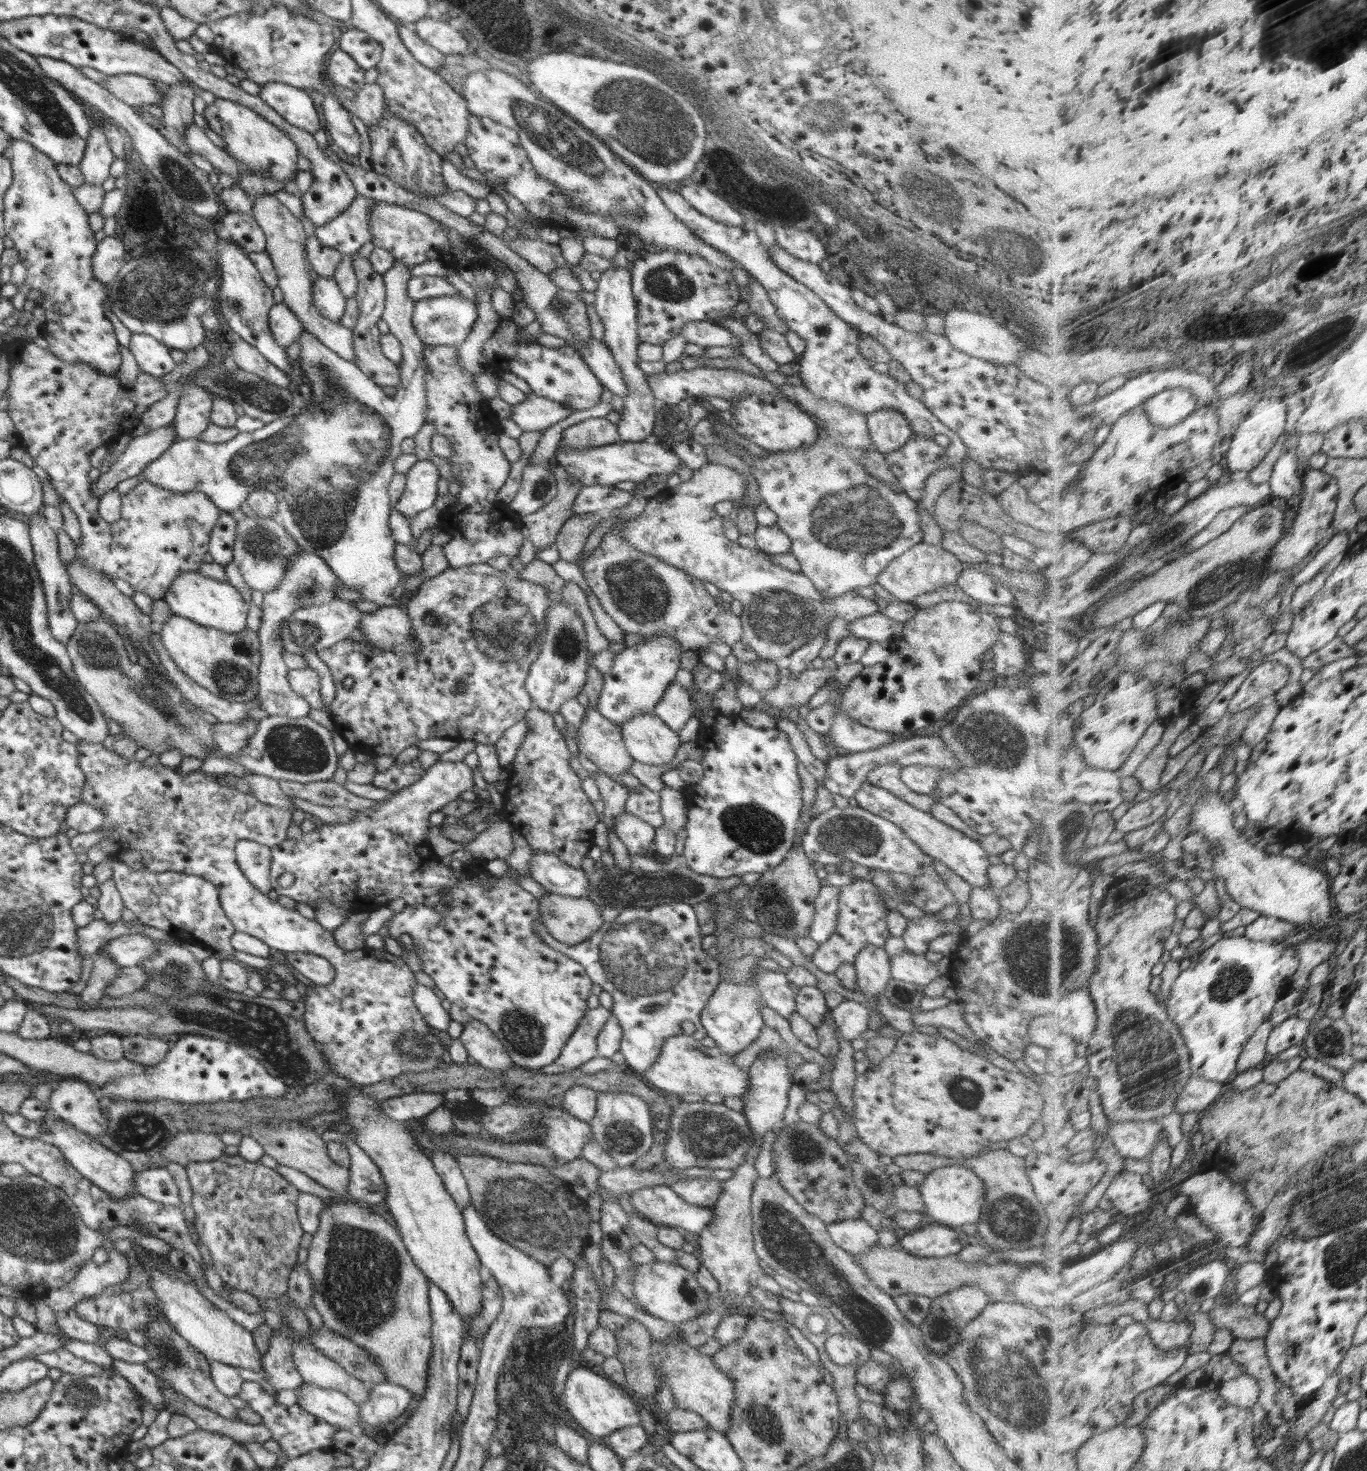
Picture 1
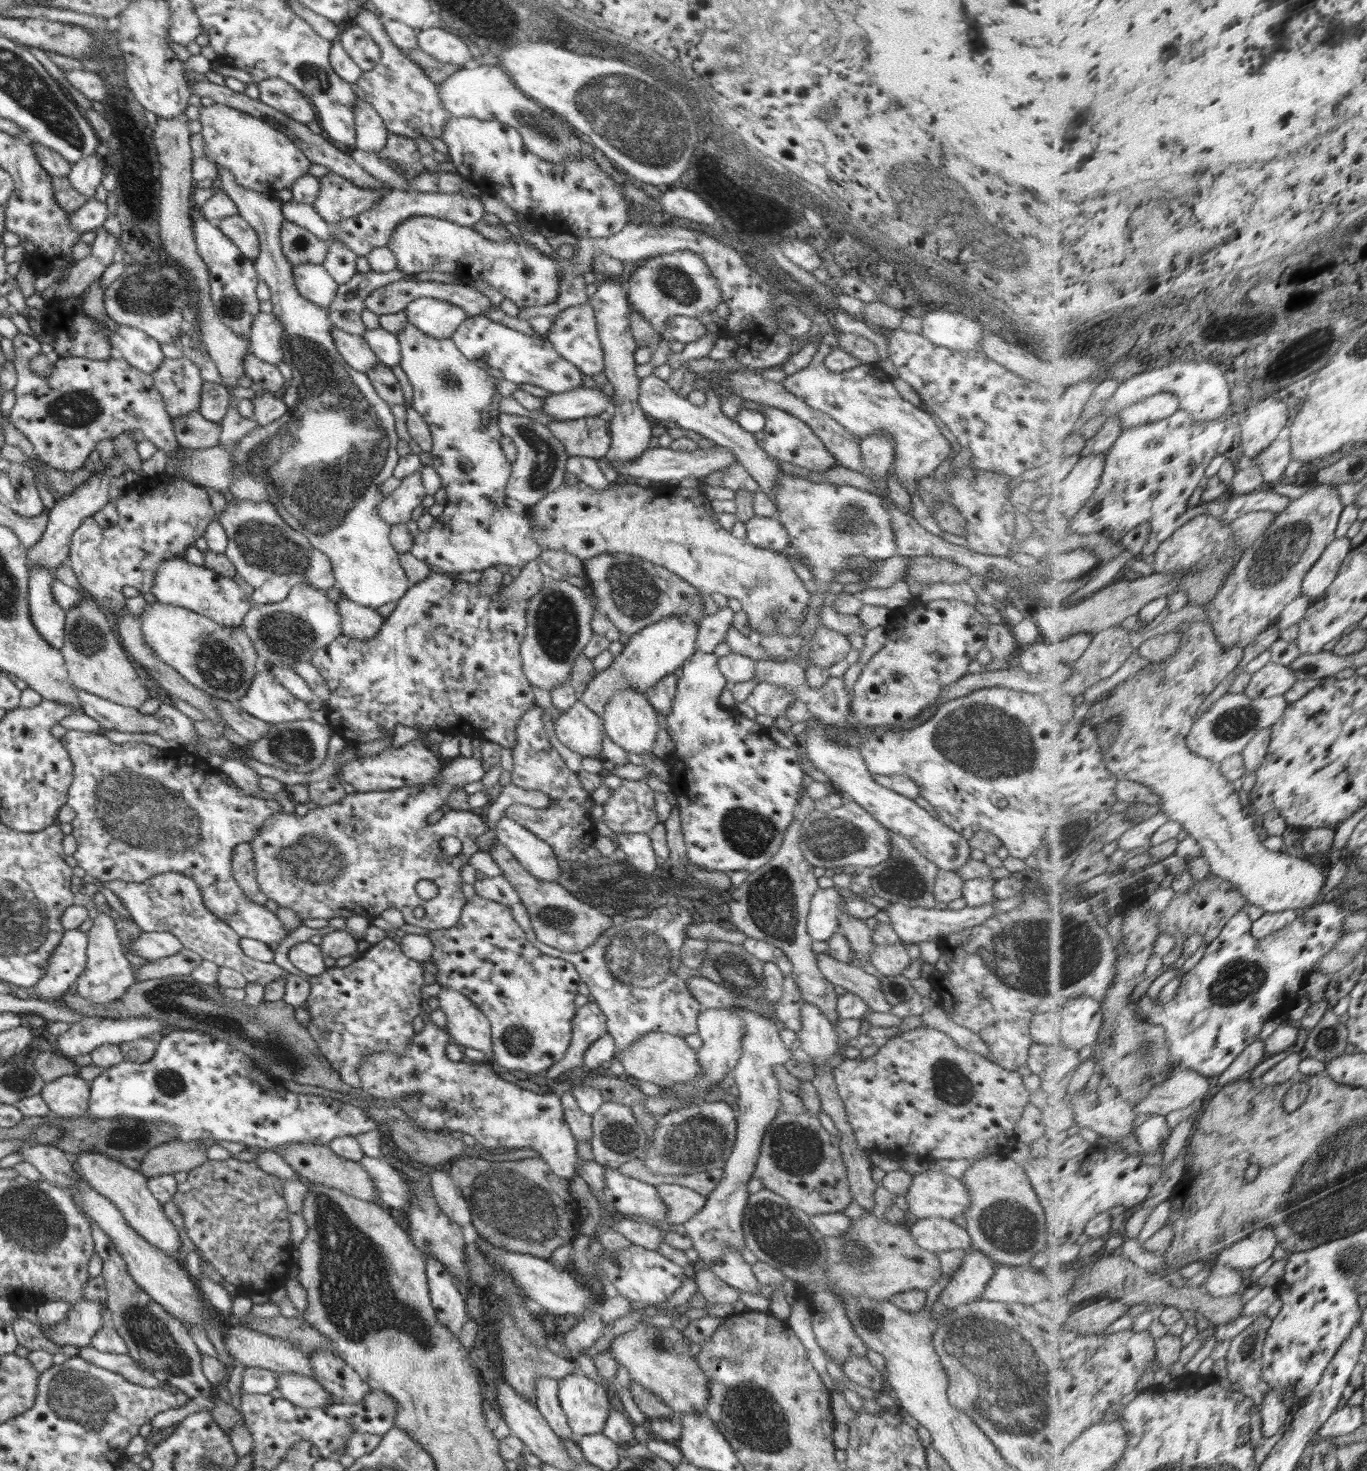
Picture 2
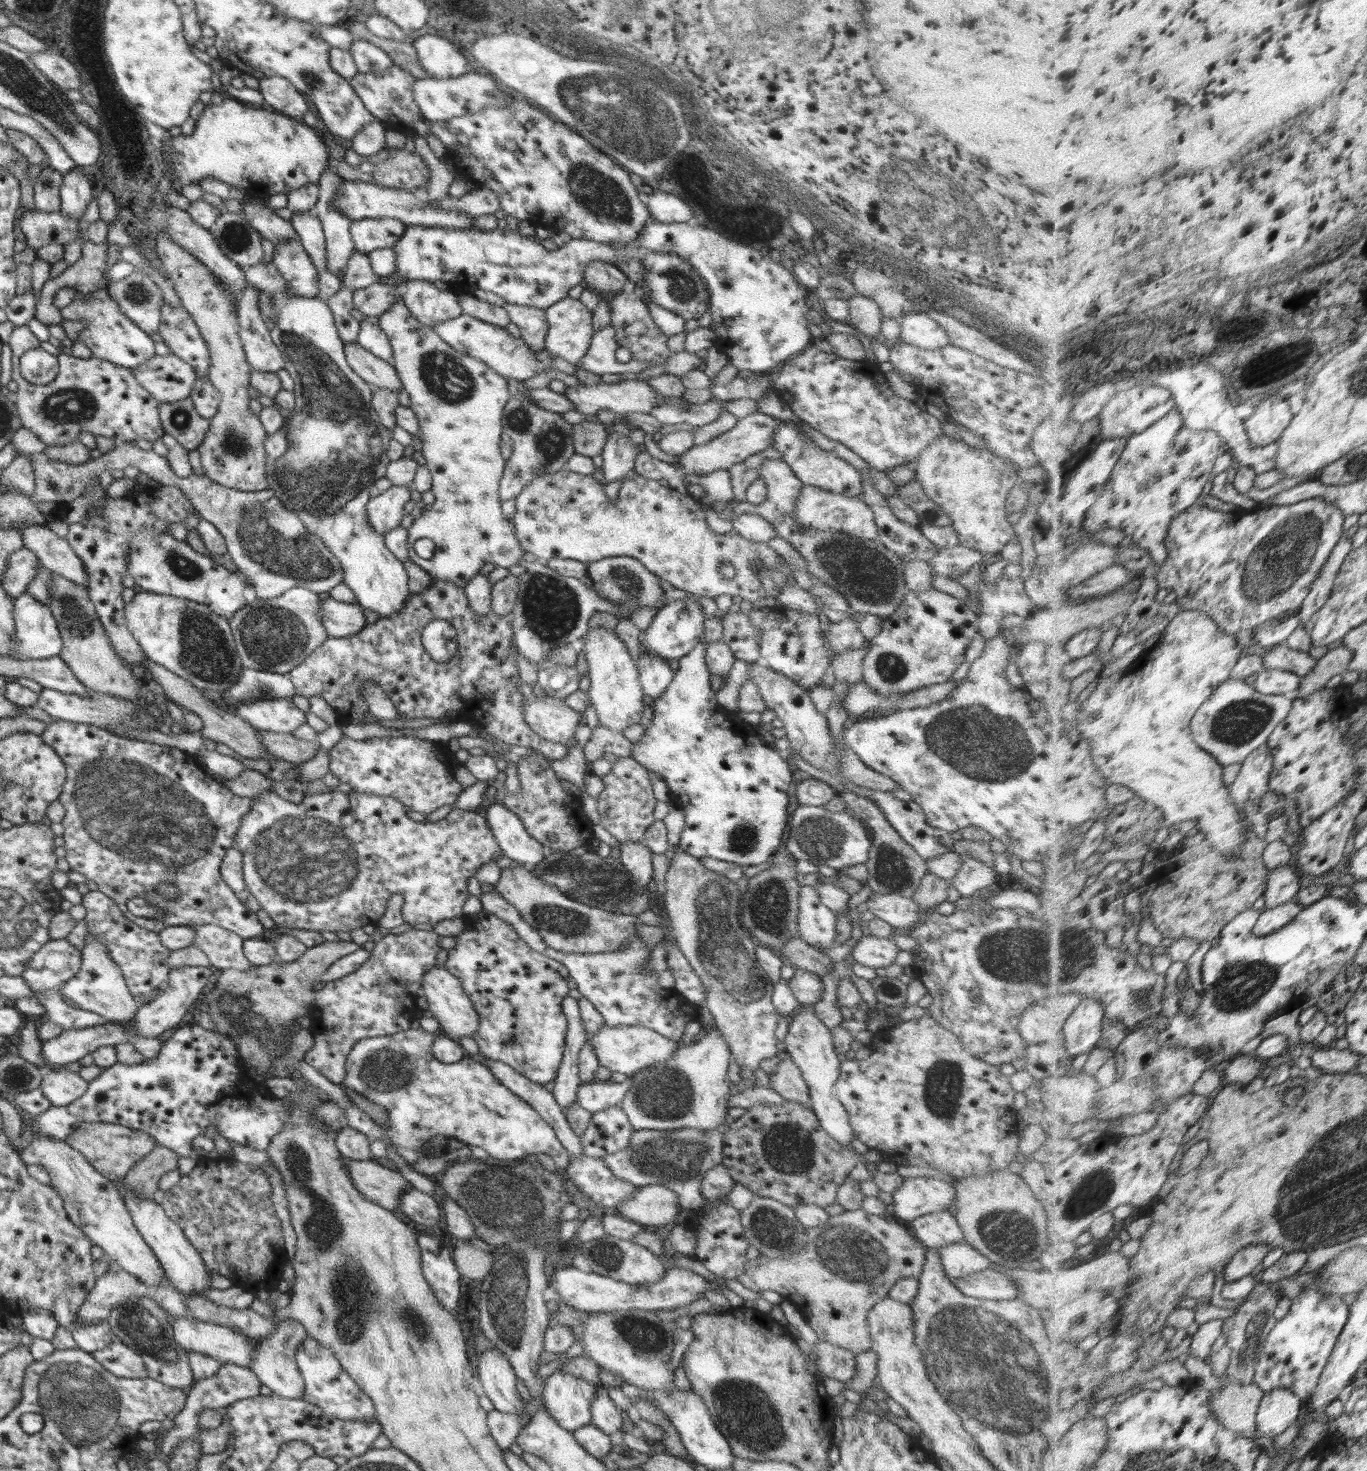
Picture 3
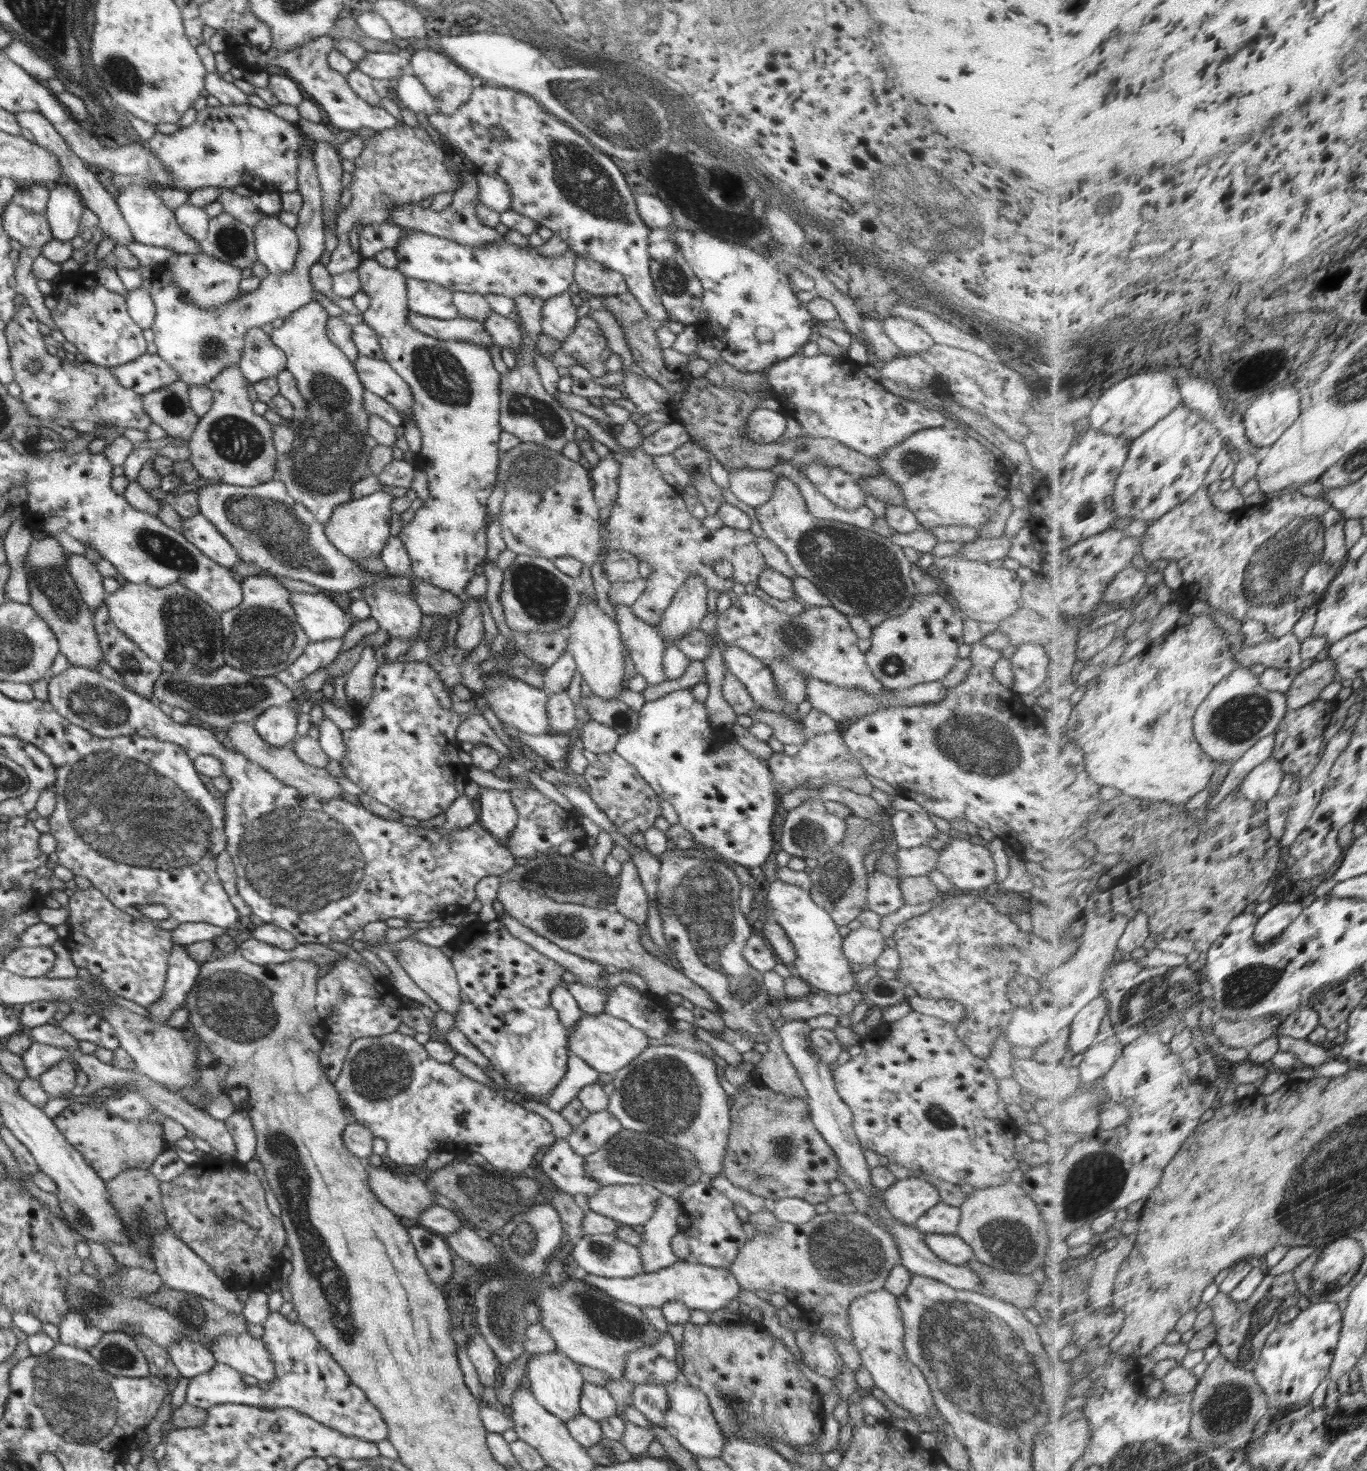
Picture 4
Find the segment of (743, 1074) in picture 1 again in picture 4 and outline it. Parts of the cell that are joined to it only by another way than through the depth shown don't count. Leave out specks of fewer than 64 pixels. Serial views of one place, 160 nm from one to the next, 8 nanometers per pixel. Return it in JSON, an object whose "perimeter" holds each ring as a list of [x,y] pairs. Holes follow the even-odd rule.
{"perimeter":[[[583,1012],[574,1027],[574,1031],[567,1035],[569,1050],[582,1058],[594,1070],[604,1074],[614,1074],[624,1066],[630,1064],[641,1052],[649,1047],[648,1038],[634,1026],[611,1014],[588,1014]]]}

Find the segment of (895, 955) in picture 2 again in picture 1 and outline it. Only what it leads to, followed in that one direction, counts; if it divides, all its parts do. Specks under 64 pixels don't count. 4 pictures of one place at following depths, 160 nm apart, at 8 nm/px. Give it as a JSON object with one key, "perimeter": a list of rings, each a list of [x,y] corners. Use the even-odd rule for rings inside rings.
{"perimeter":[[[907,951],[888,958],[890,958],[890,974],[894,979],[910,982],[917,987],[926,987],[932,980],[941,977],[936,964],[928,962],[924,955]]]}

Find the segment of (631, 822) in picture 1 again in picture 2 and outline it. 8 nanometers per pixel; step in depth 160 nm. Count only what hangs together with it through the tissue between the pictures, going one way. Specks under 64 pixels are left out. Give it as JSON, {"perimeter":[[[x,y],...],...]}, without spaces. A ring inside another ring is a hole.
{"perimeter":[[[618,833],[617,848],[623,850],[630,864],[645,873],[657,872],[656,855],[648,833]]]}

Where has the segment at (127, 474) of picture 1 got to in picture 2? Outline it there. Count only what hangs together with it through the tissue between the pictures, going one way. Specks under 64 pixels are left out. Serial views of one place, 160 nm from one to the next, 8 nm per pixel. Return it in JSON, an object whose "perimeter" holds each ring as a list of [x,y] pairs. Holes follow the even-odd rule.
{"perimeter":[[[120,460],[114,462],[114,466],[110,466],[102,476],[98,478],[90,478],[84,484],[80,484],[69,495],[56,501],[54,507],[48,510],[48,522],[43,538],[35,545],[35,547],[27,548],[26,556],[29,570],[32,567],[46,567],[53,575],[58,568],[69,562],[69,547],[75,530],[80,526],[84,518],[92,517],[109,501],[108,488],[110,487],[110,479],[112,477],[124,477],[124,473],[129,467]]]}

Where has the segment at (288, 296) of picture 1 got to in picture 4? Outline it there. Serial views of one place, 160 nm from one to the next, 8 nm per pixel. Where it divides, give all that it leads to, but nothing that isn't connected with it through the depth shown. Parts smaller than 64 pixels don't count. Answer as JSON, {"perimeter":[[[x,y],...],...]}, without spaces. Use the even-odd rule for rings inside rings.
{"perimeter":[[[359,354],[353,362],[362,386],[388,402],[400,412],[404,428],[404,440],[409,445],[410,456],[420,451],[422,433],[414,421],[414,397],[407,382],[386,362]]]}

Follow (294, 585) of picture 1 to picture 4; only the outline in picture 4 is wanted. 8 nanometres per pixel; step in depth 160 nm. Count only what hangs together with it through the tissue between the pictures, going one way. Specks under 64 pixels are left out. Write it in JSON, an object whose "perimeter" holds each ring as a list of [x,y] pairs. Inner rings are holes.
{"perimeter":[[[288,705],[267,708],[252,725],[270,746],[285,747],[298,735],[297,713]]]}

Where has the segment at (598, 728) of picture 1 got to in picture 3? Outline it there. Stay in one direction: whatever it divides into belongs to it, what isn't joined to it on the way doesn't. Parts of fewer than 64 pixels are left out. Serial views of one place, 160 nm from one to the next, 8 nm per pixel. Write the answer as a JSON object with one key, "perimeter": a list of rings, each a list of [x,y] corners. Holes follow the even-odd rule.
{"perimeter":[[[548,695],[544,698],[536,697],[534,701],[523,697],[522,710],[528,726],[542,738],[546,738],[550,742],[558,742],[567,748],[575,745],[575,727],[581,722],[581,714],[572,710],[563,700]]]}

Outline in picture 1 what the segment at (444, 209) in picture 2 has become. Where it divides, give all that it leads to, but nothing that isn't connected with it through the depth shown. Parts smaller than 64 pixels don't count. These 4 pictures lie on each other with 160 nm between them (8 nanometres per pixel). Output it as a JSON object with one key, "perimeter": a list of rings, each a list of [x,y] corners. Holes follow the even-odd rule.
{"perimeter":[[[356,195],[346,210],[311,232],[322,245],[337,250],[342,255],[353,256],[361,246],[372,243],[369,216],[376,203],[378,202],[372,198]]]}

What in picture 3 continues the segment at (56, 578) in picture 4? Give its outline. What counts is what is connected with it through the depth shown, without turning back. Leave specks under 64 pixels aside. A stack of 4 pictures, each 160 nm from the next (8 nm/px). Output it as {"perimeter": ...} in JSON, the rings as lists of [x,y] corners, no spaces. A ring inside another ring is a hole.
{"perimeter":[[[58,580],[51,587],[49,609],[56,619],[63,642],[59,657],[74,673],[74,677],[88,690],[111,694],[116,698],[125,698],[139,703],[139,686],[132,675],[131,667],[126,666],[114,652],[104,625],[96,612],[88,594],[88,589],[78,583],[66,583]]]}

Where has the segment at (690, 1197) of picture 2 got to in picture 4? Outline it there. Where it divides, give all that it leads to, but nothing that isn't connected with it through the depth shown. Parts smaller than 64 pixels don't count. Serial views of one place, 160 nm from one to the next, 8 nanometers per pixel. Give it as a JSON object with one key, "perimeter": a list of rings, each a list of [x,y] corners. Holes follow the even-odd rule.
{"perimeter":[[[636,1183],[634,1185],[608,1185],[601,1186],[592,1196],[588,1196],[590,1211],[602,1214],[622,1225],[640,1229],[657,1211],[657,1201],[662,1193],[650,1184]]]}

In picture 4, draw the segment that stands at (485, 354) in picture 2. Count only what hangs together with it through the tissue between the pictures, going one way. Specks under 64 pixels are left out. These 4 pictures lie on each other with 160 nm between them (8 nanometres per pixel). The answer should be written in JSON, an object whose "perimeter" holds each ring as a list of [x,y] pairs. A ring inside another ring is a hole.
{"perimeter":[[[409,311],[407,319],[420,334],[436,340],[471,342],[486,347],[488,351],[489,346],[493,343],[491,336],[482,327],[482,322],[471,318],[458,316],[452,320],[438,320],[438,318],[428,318]]]}

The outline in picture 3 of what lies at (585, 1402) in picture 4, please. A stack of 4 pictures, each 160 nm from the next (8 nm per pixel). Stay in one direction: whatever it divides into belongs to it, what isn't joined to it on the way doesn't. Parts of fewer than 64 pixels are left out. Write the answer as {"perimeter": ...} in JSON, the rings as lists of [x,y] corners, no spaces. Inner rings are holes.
{"perimeter":[[[602,1385],[596,1386],[590,1414],[591,1424],[606,1435],[616,1434],[628,1426],[625,1414],[614,1405],[608,1390]]]}

